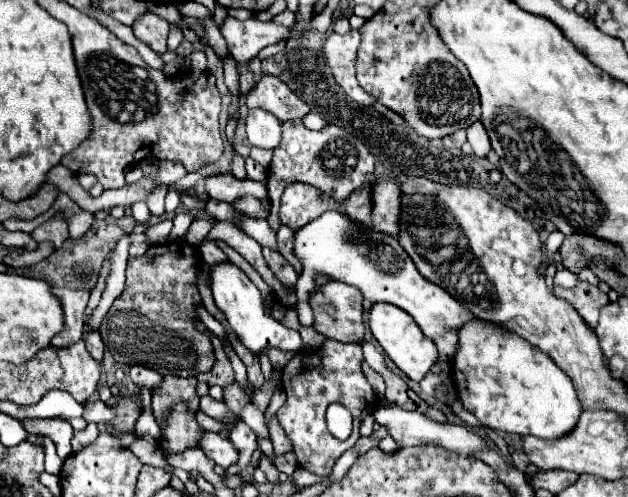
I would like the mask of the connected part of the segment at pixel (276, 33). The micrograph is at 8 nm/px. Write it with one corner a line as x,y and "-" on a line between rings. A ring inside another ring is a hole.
226,16
226,20
218,24
218,30
224,36
228,50
238,62
238,66
250,62
268,44
298,38
298,34
292,28
284,28
274,22
258,22
254,18
242,22
232,16

